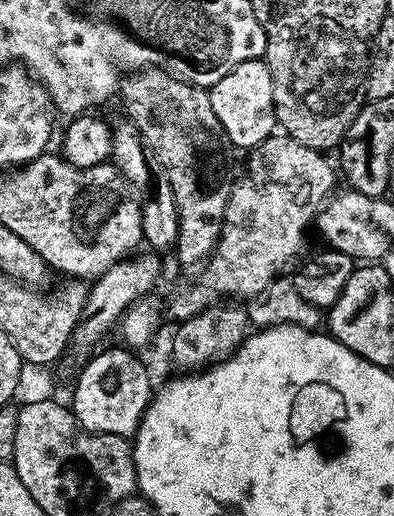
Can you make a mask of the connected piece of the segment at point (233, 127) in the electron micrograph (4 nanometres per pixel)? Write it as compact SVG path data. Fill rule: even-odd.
M264 60L239 63L219 83L208 86L211 108L215 110L215 119L219 119L221 132L233 145L252 151L274 136L278 128L273 92L271 91L271 69L267 68Z

